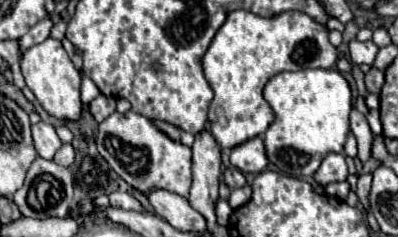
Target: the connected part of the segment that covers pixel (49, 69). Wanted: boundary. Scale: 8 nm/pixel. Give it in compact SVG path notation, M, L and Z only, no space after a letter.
M46 38L42 44L32 46L24 52L22 60L22 74L26 78L26 86L34 92L40 106L60 122L78 122L82 116L82 102L80 102L80 80L82 74L74 68L70 56L62 48L60 40Z

